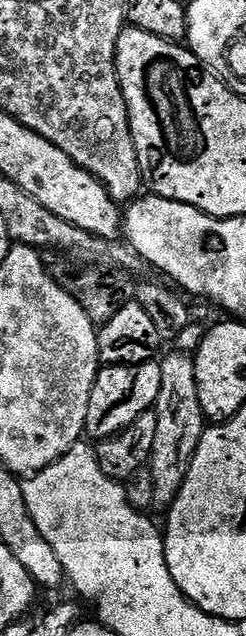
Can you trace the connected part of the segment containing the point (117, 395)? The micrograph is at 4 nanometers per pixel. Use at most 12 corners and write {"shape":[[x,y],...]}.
{"shape":[[161,365],[97,373],[85,436],[117,436],[159,398]]}

